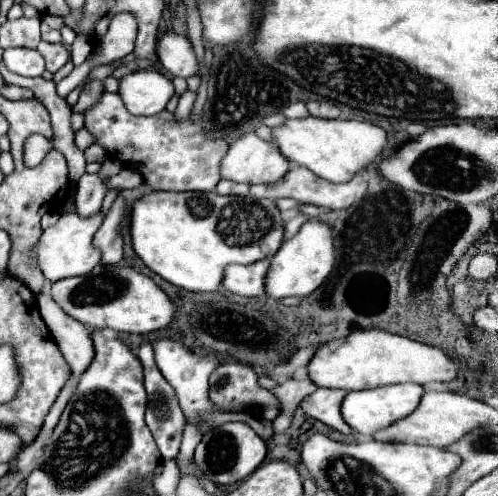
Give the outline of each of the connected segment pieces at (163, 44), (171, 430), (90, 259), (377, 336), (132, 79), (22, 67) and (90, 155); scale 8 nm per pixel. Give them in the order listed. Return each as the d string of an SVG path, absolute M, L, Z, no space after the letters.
M164 33L158 41L158 57L172 77L190 79L200 73L200 63L196 59L192 43L182 35Z
M142 343L138 347L138 359L144 367L144 385L148 393L148 409L146 409L146 425L150 427L154 441L162 453L162 459L176 459L178 449L180 449L180 439L182 439L182 427L184 427L184 413L178 405L178 397L172 389L172 385L162 377L160 369L154 363L154 351L150 343Z
M74 209L70 213L64 213L56 225L48 227L42 233L36 245L36 253L38 253L38 265L50 283L66 279L66 277L74 277L74 275L88 275L88 271L92 271L92 267L100 263L100 251L98 247L94 247L92 239L98 227L102 225L102 221L104 221L102 213L80 217Z
M358 329L352 331L348 337L332 339L324 343L308 365L310 379L318 387L330 389L374 389L394 383L444 383L458 377L460 367L438 347L412 341L402 335L394 335L380 329Z
M140 69L140 71L128 73L126 77L122 77L120 95L122 95L124 105L128 107L128 111L132 111L132 115L156 115L156 113L166 109L166 103L174 95L174 85L172 85L172 81L166 75L162 75L158 71Z
M6 49L2 61L8 71L22 77L40 77L44 73L44 57L36 49Z
M90 145L90 147L84 151L84 155L86 155L86 161L88 161L88 163L92 163L92 161L102 163L102 161L106 159L106 151L104 151L104 147L100 147L100 145Z

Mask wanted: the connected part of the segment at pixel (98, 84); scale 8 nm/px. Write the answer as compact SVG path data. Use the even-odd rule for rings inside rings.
M102 79L90 81L90 83L84 87L78 103L72 107L72 111L86 111L86 109L90 109L92 103L98 103L98 101L100 101L102 93L104 93L104 81L102 81Z

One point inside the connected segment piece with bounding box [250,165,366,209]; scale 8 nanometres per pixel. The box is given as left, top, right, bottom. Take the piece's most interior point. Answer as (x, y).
(300, 184)

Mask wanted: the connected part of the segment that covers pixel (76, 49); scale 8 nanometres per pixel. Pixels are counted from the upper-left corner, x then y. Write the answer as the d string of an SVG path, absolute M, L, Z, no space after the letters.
M77 35L70 47L70 59L74 66L81 65L93 50L89 38L84 35Z

